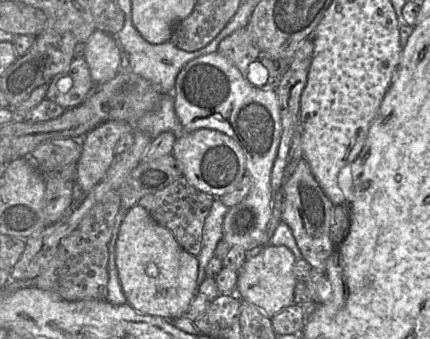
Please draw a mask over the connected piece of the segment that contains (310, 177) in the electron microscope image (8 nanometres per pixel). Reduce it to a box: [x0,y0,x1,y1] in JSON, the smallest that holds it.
[282,159,335,271]

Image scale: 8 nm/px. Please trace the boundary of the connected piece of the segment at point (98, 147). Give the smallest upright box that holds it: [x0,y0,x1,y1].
[76,121,133,193]

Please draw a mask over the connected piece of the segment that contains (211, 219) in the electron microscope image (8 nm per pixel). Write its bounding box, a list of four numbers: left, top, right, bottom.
[197,198,228,285]

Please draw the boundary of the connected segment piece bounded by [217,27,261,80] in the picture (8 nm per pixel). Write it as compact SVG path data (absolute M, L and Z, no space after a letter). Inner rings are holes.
M243 27L225 37L218 45L218 53L236 66L247 80L247 72L252 62L258 61L261 52L252 35Z

